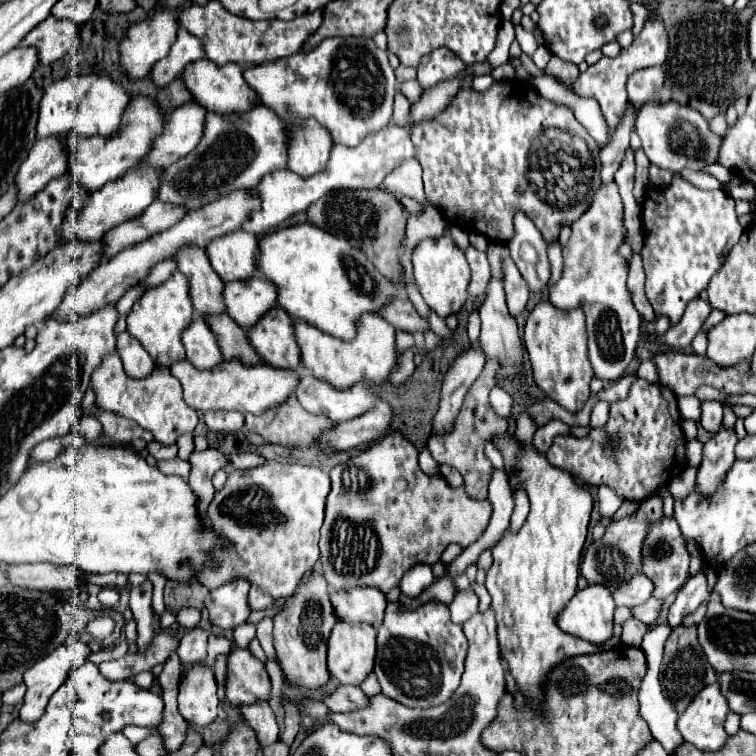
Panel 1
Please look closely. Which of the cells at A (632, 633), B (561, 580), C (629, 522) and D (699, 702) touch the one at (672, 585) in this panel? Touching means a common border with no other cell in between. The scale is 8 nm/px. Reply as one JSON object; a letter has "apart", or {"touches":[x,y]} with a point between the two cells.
{"A":"apart","B":"apart","C":{"touches":[644,541]},"D":"apart"}

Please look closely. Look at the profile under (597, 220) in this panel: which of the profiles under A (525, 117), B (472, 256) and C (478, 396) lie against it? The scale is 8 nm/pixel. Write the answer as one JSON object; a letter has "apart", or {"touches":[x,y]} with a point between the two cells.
{"A":{"touches":[589,206]},"B":"apart","C":"apart"}

